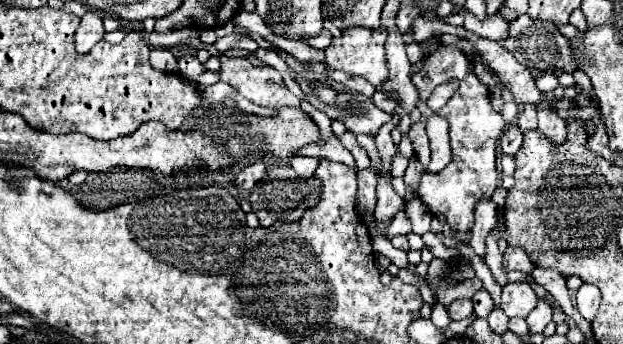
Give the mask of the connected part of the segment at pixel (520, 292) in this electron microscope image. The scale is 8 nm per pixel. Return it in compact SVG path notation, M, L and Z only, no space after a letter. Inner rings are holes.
M509 282L501 294L501 308L509 318L529 316L529 312L537 306L537 302L539 298L535 290L525 282Z

